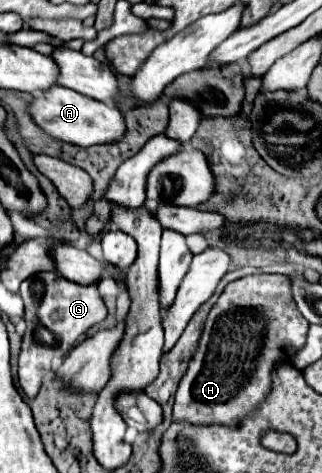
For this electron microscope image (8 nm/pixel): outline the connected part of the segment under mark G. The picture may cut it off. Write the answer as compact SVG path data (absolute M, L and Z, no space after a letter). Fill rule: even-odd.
M35 273L21 283L21 297L25 301L25 323L27 333L23 337L23 347L19 355L19 383L25 391L27 399L37 397L41 387L41 379L61 361L67 357L75 341L87 333L93 325L99 325L107 317L107 307L103 305L97 285L83 287L77 285L57 273ZM43 327L51 333L43 333Z

